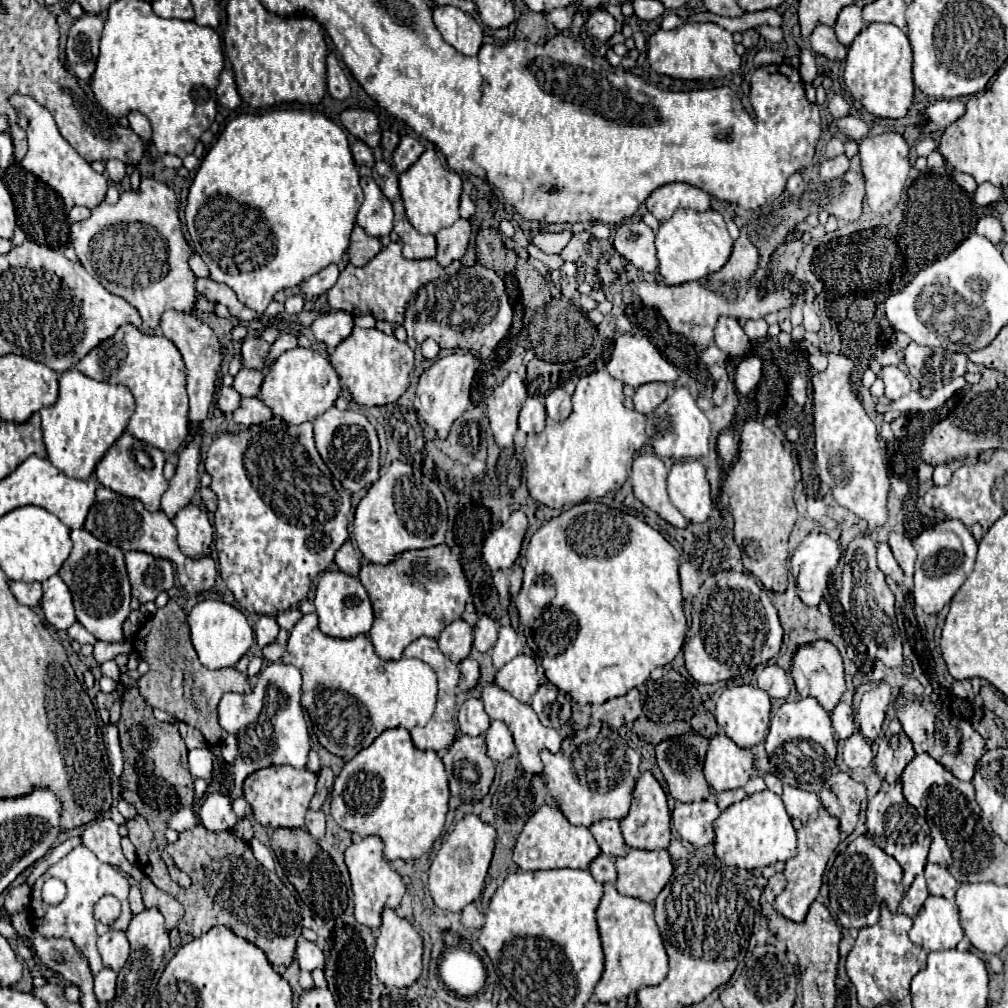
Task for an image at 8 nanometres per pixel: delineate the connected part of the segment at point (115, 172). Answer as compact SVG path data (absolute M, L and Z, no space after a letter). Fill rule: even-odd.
M112 158L112 160L106 162L106 172L108 172L108 176L114 182L120 182L126 176L126 164L120 162L120 160L116 160L116 158Z

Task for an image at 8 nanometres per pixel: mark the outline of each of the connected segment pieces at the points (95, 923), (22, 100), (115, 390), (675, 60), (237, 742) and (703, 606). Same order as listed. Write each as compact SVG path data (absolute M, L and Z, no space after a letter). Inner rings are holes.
M78 846L74 848L72 852L68 852L58 864L54 864L52 868L48 868L38 880L36 880L36 886L32 888L32 900L30 900L30 914L32 914L32 924L34 928L46 936L46 938L52 938L52 936L62 936L62 938L70 938L76 948L88 958L90 962L90 968L92 968L92 974L98 974L104 966L102 966L102 960L100 960L100 954L98 954L98 948L96 948L96 940L100 934L108 932L108 930L126 930L132 914L130 914L130 908L128 908L128 878L122 870L116 870L108 864L102 864L94 852L90 852L88 848L84 846ZM48 878L60 878L66 888L68 888L68 894L64 898L62 904L58 906L50 906L50 904L44 904L42 896L40 896L40 888L44 884L44 880ZM106 894L112 894L120 900L122 904L122 912L118 916L118 920L108 926L108 924L102 924L100 920L94 918L94 906L96 902L106 896Z
M22 94L12 96L10 104L16 110L22 110L28 116L28 120L30 120L30 124L26 128L26 134L28 134L28 154L24 156L24 160L20 164L28 172L38 176L42 182L46 182L52 190L56 190L62 196L64 206L68 210L74 208L74 206L86 206L90 210L100 206L100 202L106 196L108 180L102 174L94 172L92 166L62 138L62 134L58 132L50 112L44 106L40 106L36 100L32 100L30 96L22 96Z
M76 368L60 374L60 398L54 406L42 408L42 438L48 460L68 478L92 478L96 464L122 436L134 412L134 398L128 388L96 382Z
M704 22L704 24L682 24L674 30L658 30L650 36L648 40L648 60L654 72L678 78L678 80L712 80L712 78L722 78L728 74L734 74L740 68L740 56L736 54L736 42L732 40L732 32L720 28L718 24Z
M272 662L262 668L258 682L250 694L222 696L218 704L218 724L226 730L228 736L220 748L222 758L234 770L236 784L242 784L252 772L270 768L272 764L288 764L296 770L306 768L310 752L310 731L300 696L300 670L284 662Z
M718 572L710 576L702 586L700 592L692 600L692 626L686 636L684 644L684 658L690 676L698 684L714 684L722 680L738 680L748 678L750 670L758 664L772 660L782 646L782 626L766 592L756 584L754 576L740 574L740 572Z

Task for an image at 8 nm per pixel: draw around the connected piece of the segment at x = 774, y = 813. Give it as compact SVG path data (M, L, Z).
M770 790L752 794L746 800L728 806L714 820L712 826L716 834L714 854L724 866L736 870L760 870L796 856L796 830L792 828L790 816L780 796L776 796Z

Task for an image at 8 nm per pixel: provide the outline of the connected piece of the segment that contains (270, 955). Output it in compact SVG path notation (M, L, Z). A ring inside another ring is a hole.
M144 818L126 822L128 838L138 852L140 870L164 892L172 894L184 906L184 916L178 924L180 934L198 938L214 926L226 926L236 936L256 944L274 968L288 968L294 960L296 940L302 930L302 916L294 894L282 884L276 872L266 870L254 856L246 842L236 840L232 832L210 834L202 826L184 830L174 844L172 862L178 870L192 878L188 888L180 888L170 880L166 864L160 860L154 836Z

